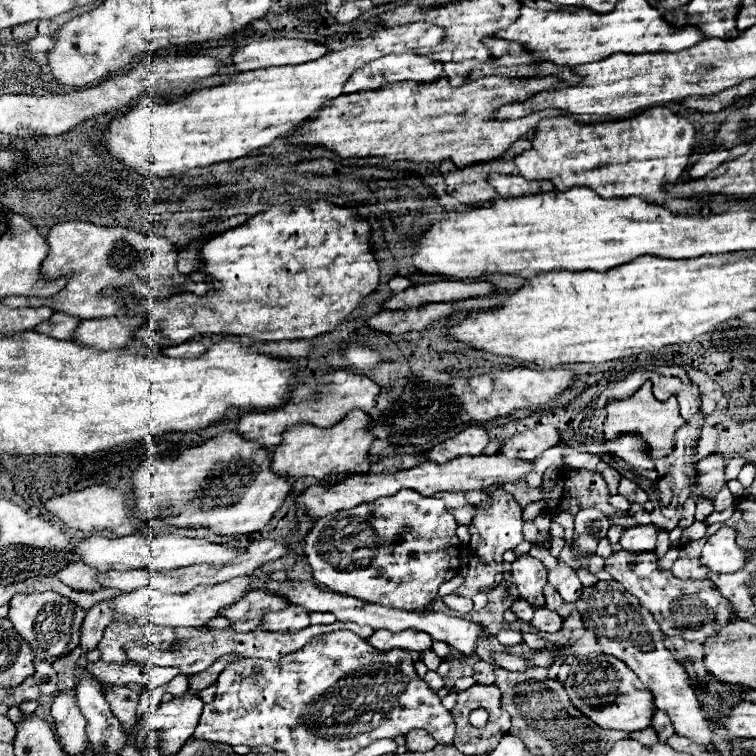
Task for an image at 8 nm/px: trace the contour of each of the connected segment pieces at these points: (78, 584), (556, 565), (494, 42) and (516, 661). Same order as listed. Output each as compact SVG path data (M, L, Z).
M75 562L69 564L67 568L59 570L57 576L61 582L65 582L69 588L75 588L77 592L97 592L99 588L103 588L99 584L99 570L91 568L89 564L83 562Z
M537 550L535 554L543 566L547 568L547 574L549 574L549 584L561 594L561 598L565 602L573 602L581 596L581 588L583 584L579 582L577 574L573 572L573 568L565 562L561 562L559 558L551 556L549 550Z
M485 38L485 44L491 55L495 58L500 58L505 55L516 55L521 52L521 47L515 42L505 42L505 40L497 40L497 38Z
M499 654L497 656L497 664L507 668L507 670L525 670L525 660L523 658L517 658L517 656L511 656L511 654Z

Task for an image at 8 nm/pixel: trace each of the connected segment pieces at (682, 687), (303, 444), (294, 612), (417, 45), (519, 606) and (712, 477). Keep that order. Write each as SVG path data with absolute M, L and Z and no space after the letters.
M599 638L599 648L603 654L611 654L611 656L617 656L621 658L637 676L639 680L643 682L645 688L649 688L655 696L655 706L659 710L665 710L675 726L675 734L679 736L685 736L689 738L691 742L699 742L701 746L705 746L709 752L715 752L715 746L711 744L711 728L709 724L705 722L703 714L701 714L701 708L699 708L699 702L697 702L697 696L695 696L695 690L693 686L689 684L689 674L687 670L673 658L673 654L665 648L665 644L661 642L657 648L649 650L649 652L643 652L639 646L635 646L633 642L629 640L617 640L617 638Z
M353 410L333 428L317 428L313 424L291 426L285 430L283 442L273 452L271 468L293 478L313 476L319 480L325 476L349 474L365 462L365 458L369 456L369 448L375 442L375 438L367 432L367 424L371 424L371 418L363 410Z
M291 604L281 612L265 614L259 624L259 628L269 632L297 632L307 626L309 626L309 612L305 608L295 608L295 604Z
M415 22L405 26L393 26L393 28L381 28L373 36L367 36L359 40L355 46L339 50L339 52L327 52L319 60L311 60L307 64L271 66L257 68L233 75L225 84L201 88L187 94L181 100L175 102L155 102L155 98L145 96L135 108L131 108L121 118L115 118L109 128L103 132L107 146L113 156L117 156L123 164L137 170L143 176L181 176L189 168L195 166L211 166L215 162L223 160L235 160L241 156L251 154L257 148L269 146L275 138L285 136L287 132L299 128L301 122L305 122L311 114L315 114L319 108L323 108L327 102L343 94L343 86L347 78L369 64L371 60L377 60L387 54L403 54L403 52L421 52L423 48L435 48L443 42L445 28L427 24L427 22Z
M523 598L515 600L513 606L511 606L511 610L513 610L515 616L517 616L519 620L523 620L523 622L531 622L531 618L533 618L533 606L531 606L527 600L523 600Z
M701 460L697 464L697 484L693 486L693 494L705 494L707 498L713 498L723 486L725 486L725 466L723 464L711 464L711 460Z

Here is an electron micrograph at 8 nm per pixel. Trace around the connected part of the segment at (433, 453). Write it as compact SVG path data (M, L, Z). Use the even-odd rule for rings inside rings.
M471 424L465 430L457 432L455 436L447 438L445 442L433 446L427 452L429 460L437 460L437 462L447 462L451 458L457 458L461 454L481 454L485 450L485 446L489 444L489 434L481 424Z

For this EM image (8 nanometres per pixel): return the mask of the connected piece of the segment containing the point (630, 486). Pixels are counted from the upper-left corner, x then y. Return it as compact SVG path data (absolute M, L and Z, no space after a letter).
M621 478L621 484L619 484L619 494L625 496L629 502L647 502L647 492L643 488L639 488L635 482L631 482L629 478Z

